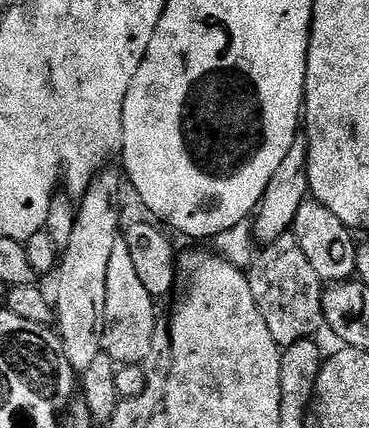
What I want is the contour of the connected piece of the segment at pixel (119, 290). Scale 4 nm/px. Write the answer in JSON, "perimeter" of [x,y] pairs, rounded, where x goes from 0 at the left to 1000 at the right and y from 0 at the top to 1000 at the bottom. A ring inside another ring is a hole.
{"perimeter":[[[314,556],[306,586],[298,589],[295,621],[287,633],[285,764],[276,822],[301,832],[304,843],[325,855],[385,853],[404,829],[415,804],[423,696],[393,680],[374,650],[352,598],[350,577],[336,556]]]}

